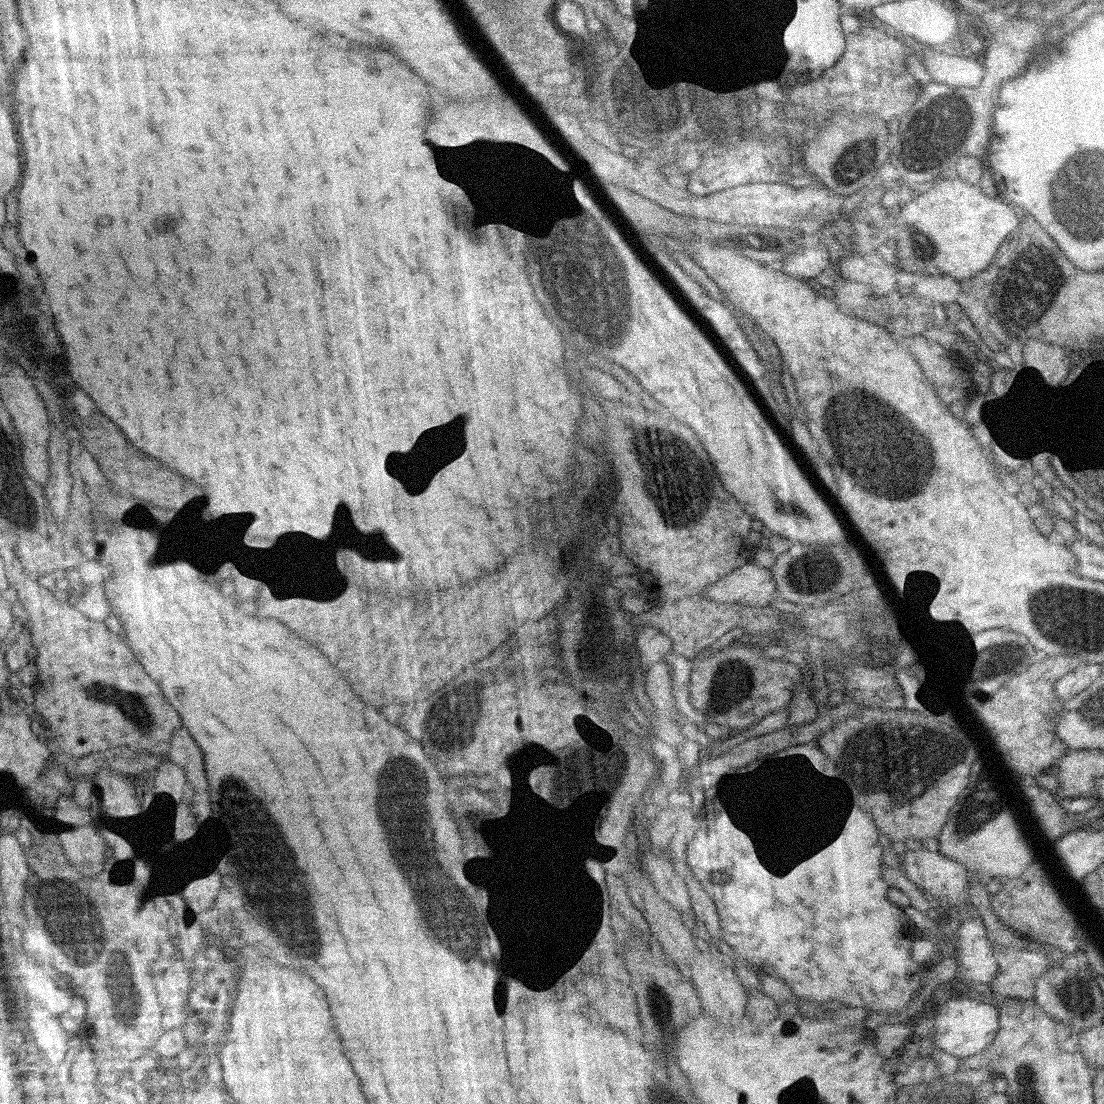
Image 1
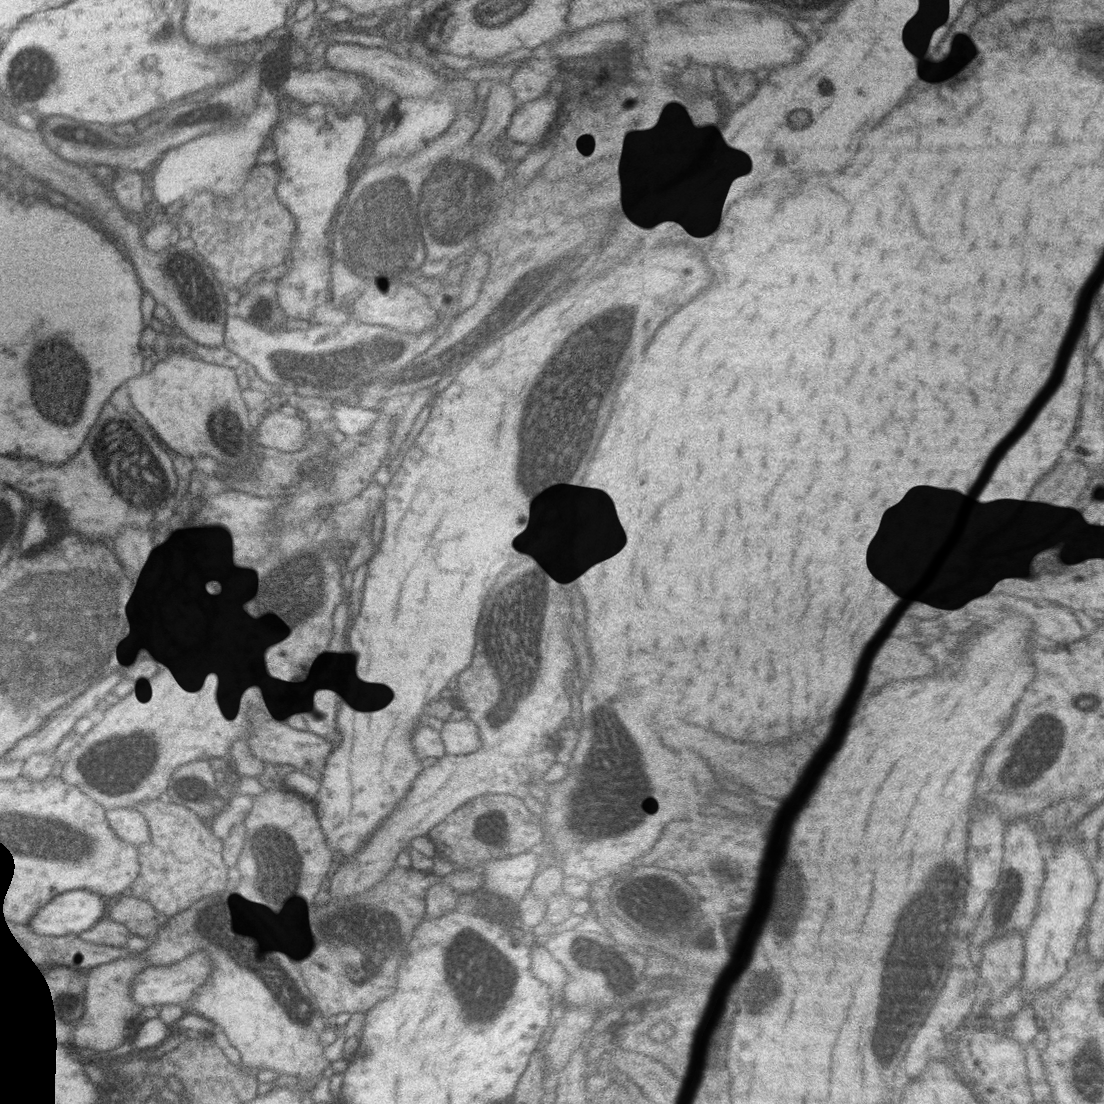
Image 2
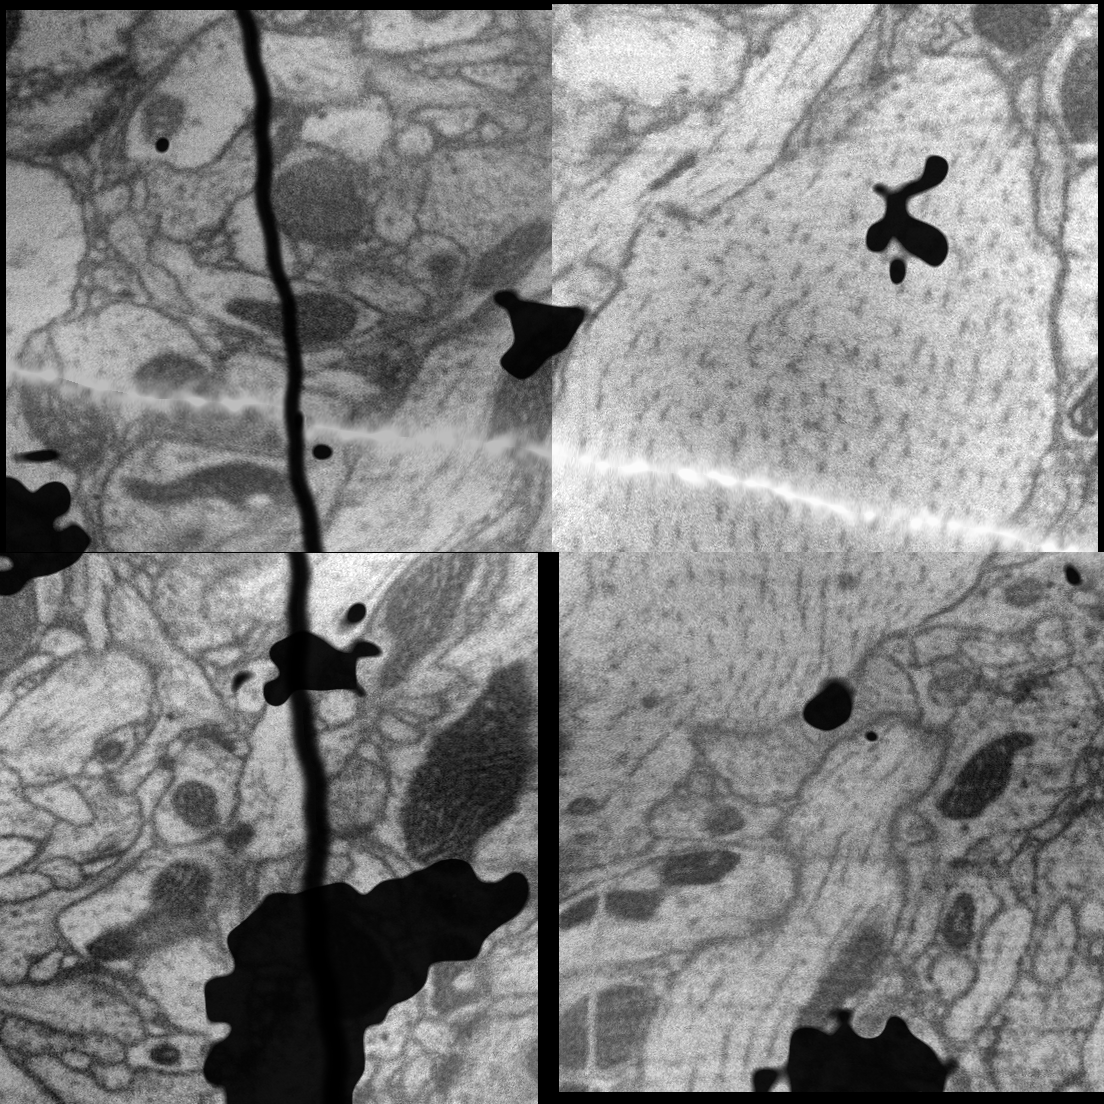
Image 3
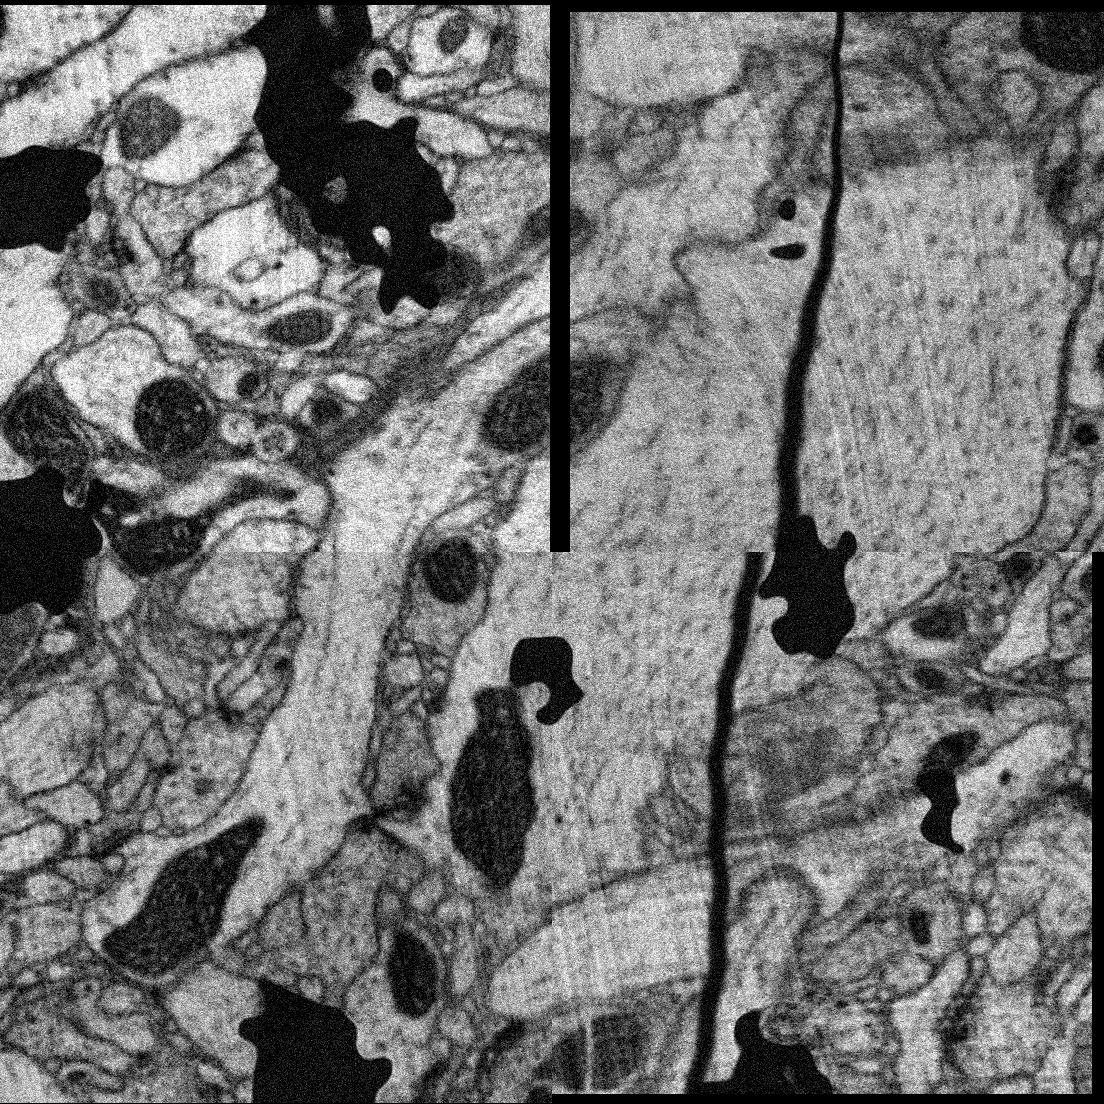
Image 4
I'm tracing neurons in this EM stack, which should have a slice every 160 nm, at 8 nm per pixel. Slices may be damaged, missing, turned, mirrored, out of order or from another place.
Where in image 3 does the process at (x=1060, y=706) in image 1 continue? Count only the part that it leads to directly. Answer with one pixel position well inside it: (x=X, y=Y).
(x=116, y=824)

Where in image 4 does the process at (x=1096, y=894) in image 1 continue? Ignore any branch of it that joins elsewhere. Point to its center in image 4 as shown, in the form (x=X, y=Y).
(x=46, y=931)

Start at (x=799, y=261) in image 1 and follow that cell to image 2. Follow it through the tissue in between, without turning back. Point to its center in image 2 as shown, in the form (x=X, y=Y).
(x=349, y=421)

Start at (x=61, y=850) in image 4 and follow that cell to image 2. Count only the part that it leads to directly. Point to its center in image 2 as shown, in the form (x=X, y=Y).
(x=69, y=914)

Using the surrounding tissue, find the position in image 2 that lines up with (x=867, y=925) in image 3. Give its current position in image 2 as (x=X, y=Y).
(x=920, y=932)

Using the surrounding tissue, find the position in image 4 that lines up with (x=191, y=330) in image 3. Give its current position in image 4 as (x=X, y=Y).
(x=173, y=343)

